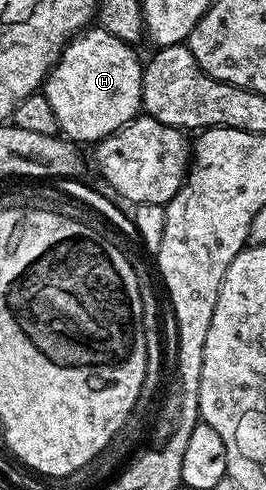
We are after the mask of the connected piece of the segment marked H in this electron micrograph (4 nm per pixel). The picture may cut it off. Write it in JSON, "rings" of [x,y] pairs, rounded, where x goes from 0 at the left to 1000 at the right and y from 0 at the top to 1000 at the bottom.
{"rings":[[[331,53],[256,86],[222,110],[173,161],[154,190],[214,237],[214,255],[248,282],[286,294],[353,296],[451,267],[474,251],[526,233],[538,216],[538,141],[496,90],[425,76],[387,55]]]}

